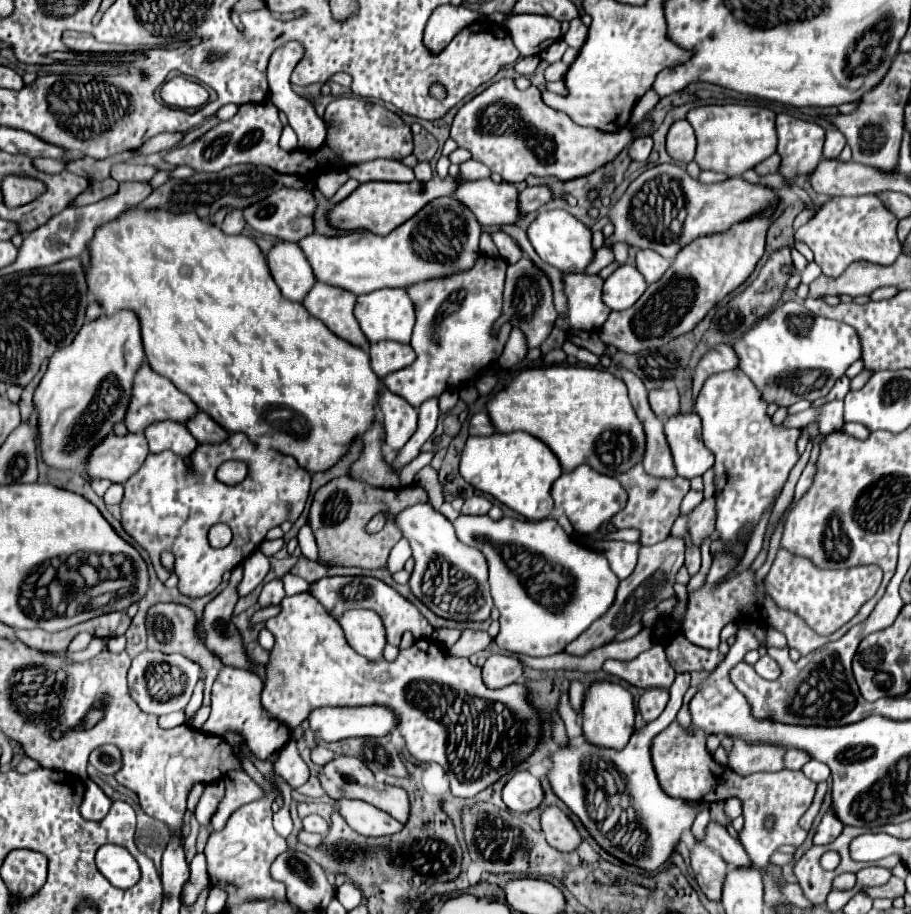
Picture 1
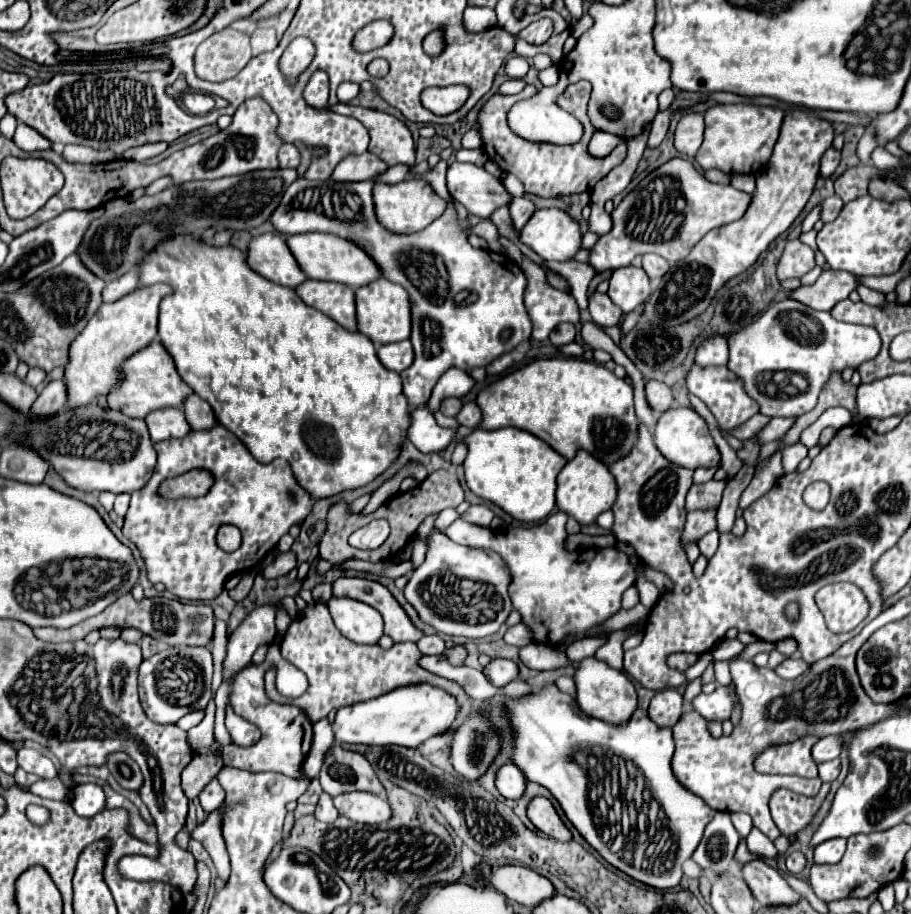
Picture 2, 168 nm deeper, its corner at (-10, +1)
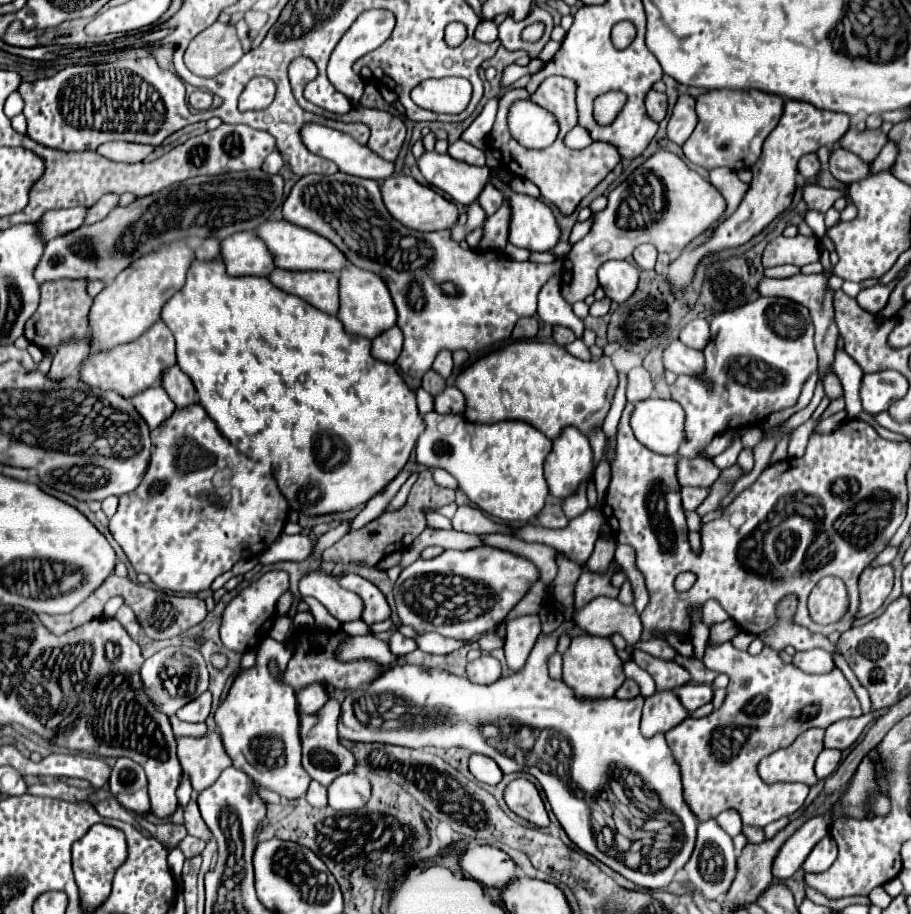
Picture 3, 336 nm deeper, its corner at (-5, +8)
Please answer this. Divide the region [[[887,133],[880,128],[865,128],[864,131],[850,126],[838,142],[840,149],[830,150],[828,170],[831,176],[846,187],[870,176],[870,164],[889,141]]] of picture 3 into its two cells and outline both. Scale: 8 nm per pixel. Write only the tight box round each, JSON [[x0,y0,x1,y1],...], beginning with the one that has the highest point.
[[838,125,889,164],[828,149,870,187]]

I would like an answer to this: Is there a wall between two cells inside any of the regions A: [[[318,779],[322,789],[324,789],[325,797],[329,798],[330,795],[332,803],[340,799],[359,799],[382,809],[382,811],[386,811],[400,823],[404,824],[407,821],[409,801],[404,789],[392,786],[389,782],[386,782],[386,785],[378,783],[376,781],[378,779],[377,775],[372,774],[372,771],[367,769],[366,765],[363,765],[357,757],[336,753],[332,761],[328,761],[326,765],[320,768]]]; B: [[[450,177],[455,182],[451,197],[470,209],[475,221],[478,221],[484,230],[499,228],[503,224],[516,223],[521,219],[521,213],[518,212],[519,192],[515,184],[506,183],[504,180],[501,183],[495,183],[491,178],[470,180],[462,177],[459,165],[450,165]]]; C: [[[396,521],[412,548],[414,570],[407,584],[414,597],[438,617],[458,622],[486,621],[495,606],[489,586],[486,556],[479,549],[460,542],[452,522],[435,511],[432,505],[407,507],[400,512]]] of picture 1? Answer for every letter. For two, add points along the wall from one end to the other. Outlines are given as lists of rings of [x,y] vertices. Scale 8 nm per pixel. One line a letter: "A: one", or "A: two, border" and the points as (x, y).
A: one
B: one
C: one

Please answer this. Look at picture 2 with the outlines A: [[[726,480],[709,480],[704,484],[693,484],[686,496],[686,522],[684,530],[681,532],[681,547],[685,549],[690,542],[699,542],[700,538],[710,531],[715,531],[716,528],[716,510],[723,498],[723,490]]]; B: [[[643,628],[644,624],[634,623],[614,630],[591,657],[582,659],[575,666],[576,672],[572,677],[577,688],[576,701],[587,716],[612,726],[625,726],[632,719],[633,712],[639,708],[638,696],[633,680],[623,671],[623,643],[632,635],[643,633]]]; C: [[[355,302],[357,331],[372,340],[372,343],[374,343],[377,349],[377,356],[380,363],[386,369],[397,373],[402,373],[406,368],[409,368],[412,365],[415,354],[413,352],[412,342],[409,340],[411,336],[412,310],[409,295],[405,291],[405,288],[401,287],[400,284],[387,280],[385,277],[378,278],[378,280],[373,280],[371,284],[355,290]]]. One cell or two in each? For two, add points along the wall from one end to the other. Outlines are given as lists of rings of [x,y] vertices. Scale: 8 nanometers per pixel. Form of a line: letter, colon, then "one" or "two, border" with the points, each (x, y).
A: two, border (715, 510), (713, 508), (700, 508), (688, 512)
B: two, border (592, 657), (607, 662), (612, 667), (622, 669)
C: two, border (408, 339), (383, 343), (376, 348)

